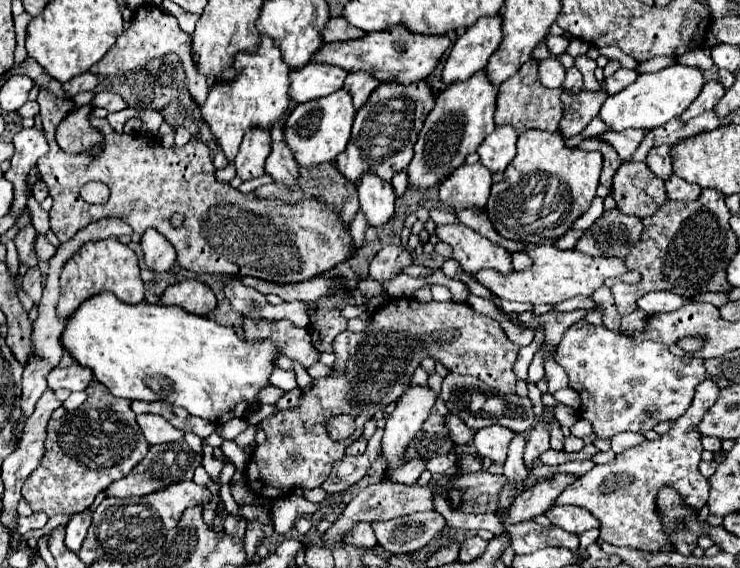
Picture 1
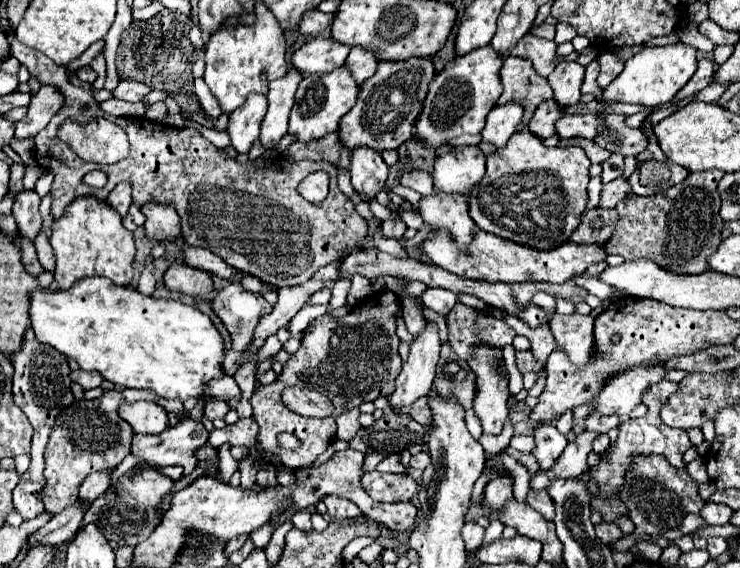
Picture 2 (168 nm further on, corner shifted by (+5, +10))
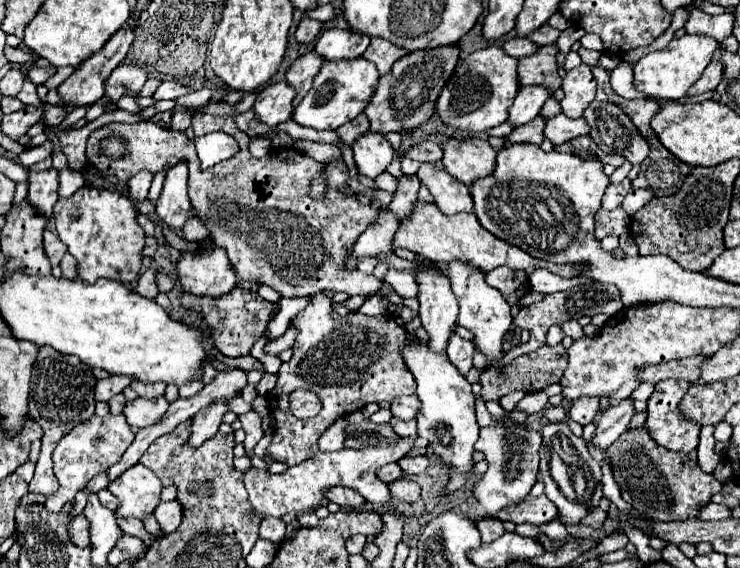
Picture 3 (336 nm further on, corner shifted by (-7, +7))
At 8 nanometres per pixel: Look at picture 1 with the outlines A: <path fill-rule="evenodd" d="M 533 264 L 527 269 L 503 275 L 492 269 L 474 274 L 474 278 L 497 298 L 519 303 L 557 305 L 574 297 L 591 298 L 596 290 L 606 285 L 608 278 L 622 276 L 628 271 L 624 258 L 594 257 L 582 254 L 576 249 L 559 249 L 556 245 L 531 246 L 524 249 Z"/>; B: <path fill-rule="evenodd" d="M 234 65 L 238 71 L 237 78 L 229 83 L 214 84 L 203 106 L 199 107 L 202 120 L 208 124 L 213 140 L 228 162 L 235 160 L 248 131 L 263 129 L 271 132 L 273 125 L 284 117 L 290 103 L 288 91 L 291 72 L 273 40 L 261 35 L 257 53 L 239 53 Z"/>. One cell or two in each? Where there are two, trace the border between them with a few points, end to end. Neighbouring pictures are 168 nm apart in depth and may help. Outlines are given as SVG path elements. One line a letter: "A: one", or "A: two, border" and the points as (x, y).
A: one
B: one

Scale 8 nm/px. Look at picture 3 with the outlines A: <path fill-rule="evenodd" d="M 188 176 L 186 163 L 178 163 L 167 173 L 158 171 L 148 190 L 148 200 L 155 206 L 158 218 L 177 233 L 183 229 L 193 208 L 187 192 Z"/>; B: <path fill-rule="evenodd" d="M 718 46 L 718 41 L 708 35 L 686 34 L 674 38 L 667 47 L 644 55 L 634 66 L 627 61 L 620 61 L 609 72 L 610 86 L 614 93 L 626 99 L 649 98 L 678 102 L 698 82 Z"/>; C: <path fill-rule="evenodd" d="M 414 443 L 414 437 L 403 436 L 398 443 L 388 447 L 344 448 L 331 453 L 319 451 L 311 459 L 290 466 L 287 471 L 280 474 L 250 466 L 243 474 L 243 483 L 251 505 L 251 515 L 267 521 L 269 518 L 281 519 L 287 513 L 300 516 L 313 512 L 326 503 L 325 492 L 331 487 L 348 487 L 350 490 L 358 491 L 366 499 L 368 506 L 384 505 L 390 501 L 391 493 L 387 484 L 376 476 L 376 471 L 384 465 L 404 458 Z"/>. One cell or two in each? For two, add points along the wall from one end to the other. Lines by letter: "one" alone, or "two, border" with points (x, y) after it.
A: two, border (166, 173), (161, 189), (155, 205)
B: two, border (633, 66), (633, 86), (645, 97)
C: one

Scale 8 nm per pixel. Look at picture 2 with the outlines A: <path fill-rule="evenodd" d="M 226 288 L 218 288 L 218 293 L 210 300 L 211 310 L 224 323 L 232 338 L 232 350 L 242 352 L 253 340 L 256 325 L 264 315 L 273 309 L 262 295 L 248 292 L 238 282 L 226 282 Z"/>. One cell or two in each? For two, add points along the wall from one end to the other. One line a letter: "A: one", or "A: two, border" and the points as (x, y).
A: one

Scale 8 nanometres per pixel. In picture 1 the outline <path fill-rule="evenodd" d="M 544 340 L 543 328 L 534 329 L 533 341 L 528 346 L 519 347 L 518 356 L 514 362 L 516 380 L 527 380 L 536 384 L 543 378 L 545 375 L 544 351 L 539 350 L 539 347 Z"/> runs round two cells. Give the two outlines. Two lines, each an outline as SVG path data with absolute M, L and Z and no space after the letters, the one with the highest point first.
M543 328L534 329L533 341L528 346L519 347L518 356L514 362L514 374L516 380L528 381L528 368L533 361L535 353L539 351L539 347L545 340Z
M539 350L535 353L533 361L528 368L528 381L536 384L545 375L544 369L544 351Z

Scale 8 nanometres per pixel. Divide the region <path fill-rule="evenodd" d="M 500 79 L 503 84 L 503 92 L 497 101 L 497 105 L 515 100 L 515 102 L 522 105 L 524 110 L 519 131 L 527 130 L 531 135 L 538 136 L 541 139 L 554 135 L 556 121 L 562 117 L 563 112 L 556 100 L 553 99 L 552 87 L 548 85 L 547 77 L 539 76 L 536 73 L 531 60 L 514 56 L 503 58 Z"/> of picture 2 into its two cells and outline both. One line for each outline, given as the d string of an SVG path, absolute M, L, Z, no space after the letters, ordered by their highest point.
M510 56L503 58L500 70L503 92L497 105L515 100L524 110L519 131L525 131L528 121L532 119L538 105L547 100L553 100L552 87L548 85L547 77L536 73L531 60Z
M547 100L538 105L532 115L532 119L528 121L526 126L527 132L533 136L546 139L555 134L556 121L559 120L563 112L556 100Z

